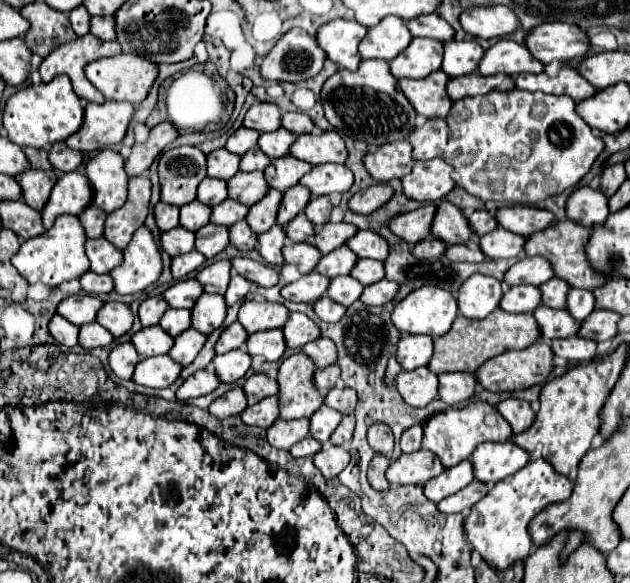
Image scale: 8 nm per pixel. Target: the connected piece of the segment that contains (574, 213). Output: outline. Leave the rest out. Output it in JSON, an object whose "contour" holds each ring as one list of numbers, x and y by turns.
{"contour":[[588,186,574,190,566,202,566,218,586,228,604,224,608,214,608,198]]}

